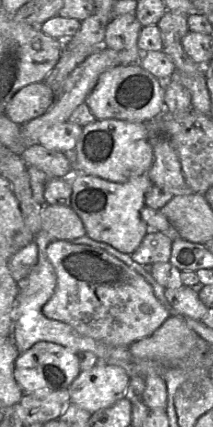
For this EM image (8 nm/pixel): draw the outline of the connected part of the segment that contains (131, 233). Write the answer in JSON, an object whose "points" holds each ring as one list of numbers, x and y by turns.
{"points":[[71,170,71,207,81,219,86,235,97,242,109,244,118,251,132,255,142,243,149,227,141,217,145,194,152,185,148,173,126,183,114,183,93,175]]}

